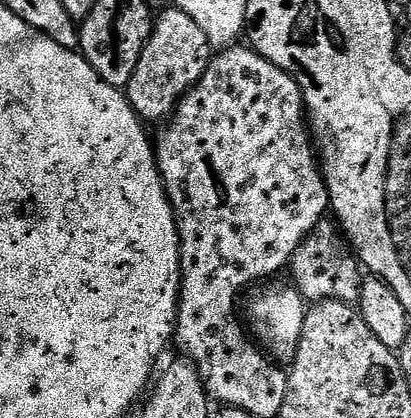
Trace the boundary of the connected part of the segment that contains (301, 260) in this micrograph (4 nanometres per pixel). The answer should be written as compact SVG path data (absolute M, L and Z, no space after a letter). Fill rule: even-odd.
M322 221L317 224L317 228L302 241L294 253L291 260L292 271L292 282L306 300L337 299L340 303L353 305L361 298L363 271L336 222Z

